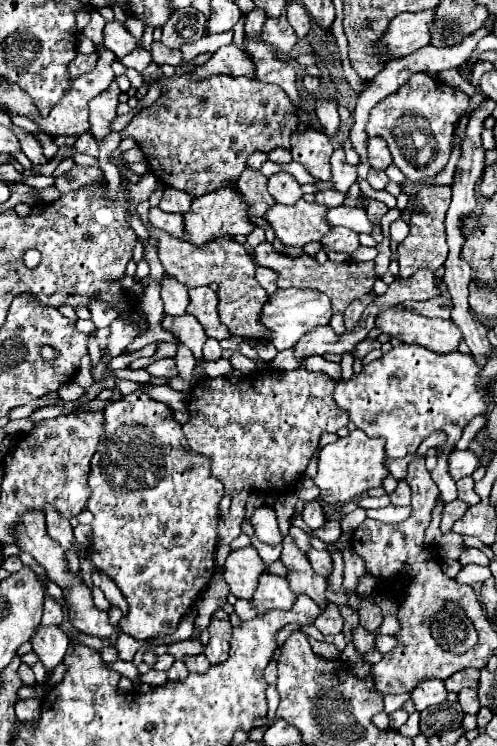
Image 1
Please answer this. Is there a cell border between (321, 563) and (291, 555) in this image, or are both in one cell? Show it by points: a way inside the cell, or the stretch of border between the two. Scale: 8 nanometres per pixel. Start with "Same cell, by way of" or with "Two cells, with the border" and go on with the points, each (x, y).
Two cells, with the border (307, 553), (308, 559), (312, 564), (312, 569), (314, 569), (314, 571), (318, 575), (321, 575), (322, 577), (326, 578)

